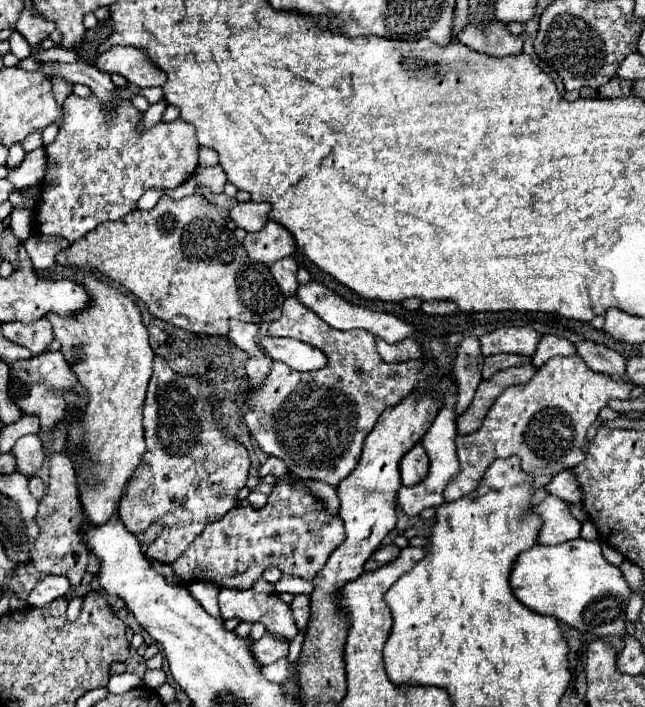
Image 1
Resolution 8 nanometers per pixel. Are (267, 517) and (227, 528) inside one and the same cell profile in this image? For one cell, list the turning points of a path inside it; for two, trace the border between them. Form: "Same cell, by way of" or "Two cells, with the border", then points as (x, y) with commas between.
Same cell, by way of (259, 528)

